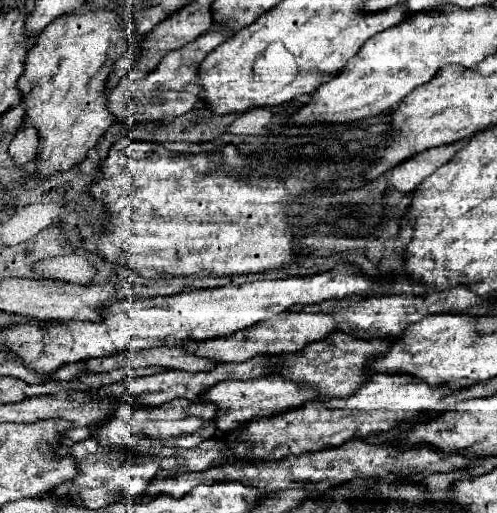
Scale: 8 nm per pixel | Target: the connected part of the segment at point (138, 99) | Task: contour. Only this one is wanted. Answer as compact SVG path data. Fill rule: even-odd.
M209 30L191 44L171 50L161 64L149 72L141 80L129 80L123 78L119 86L115 86L109 92L109 110L117 116L119 122L125 124L135 124L135 122L147 122L147 120L165 120L165 118L175 118L181 114L187 114L189 110L197 108L201 102L201 84L199 80L199 66L203 58L213 52L221 42L231 38L231 30Z

